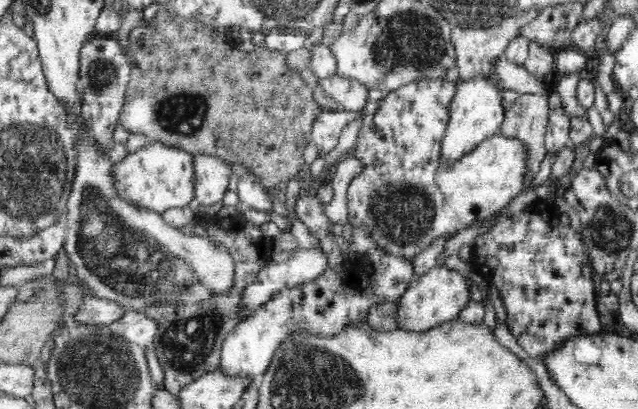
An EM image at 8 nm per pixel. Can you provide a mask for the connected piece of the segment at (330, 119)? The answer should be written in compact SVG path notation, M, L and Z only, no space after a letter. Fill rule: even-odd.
M321 111L314 118L314 125L311 125L311 141L316 143L320 157L324 159L328 151L332 151L338 144L338 137L342 129L354 121L361 114L360 112L347 111Z

